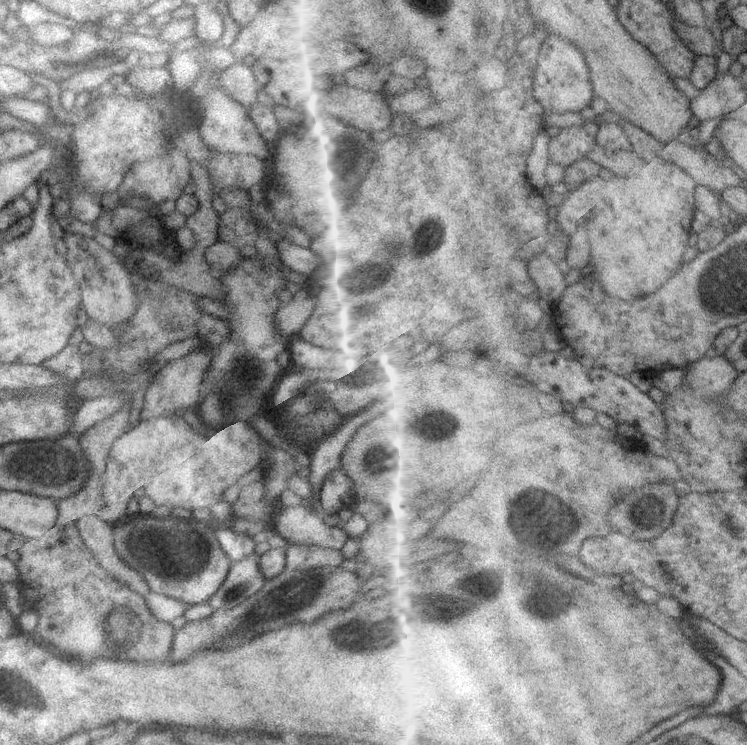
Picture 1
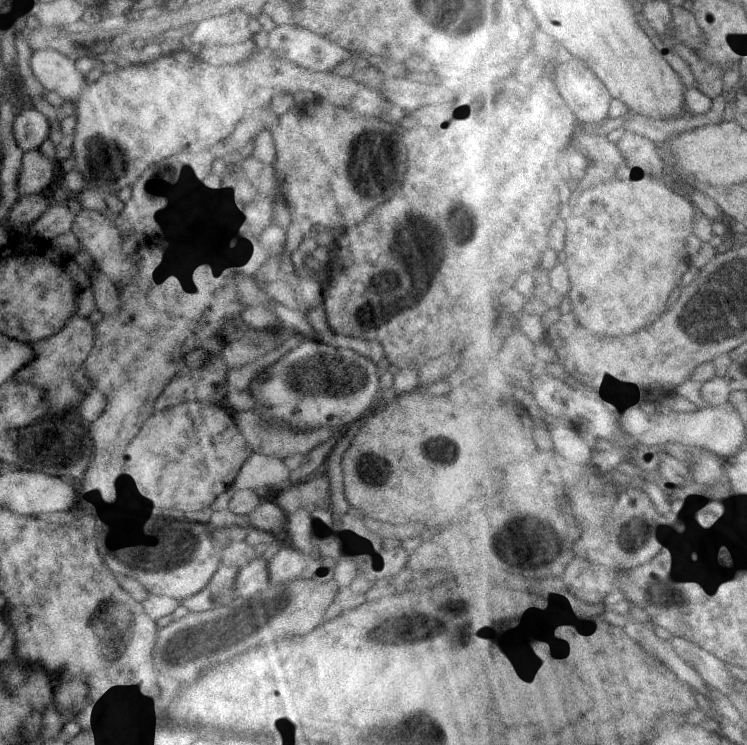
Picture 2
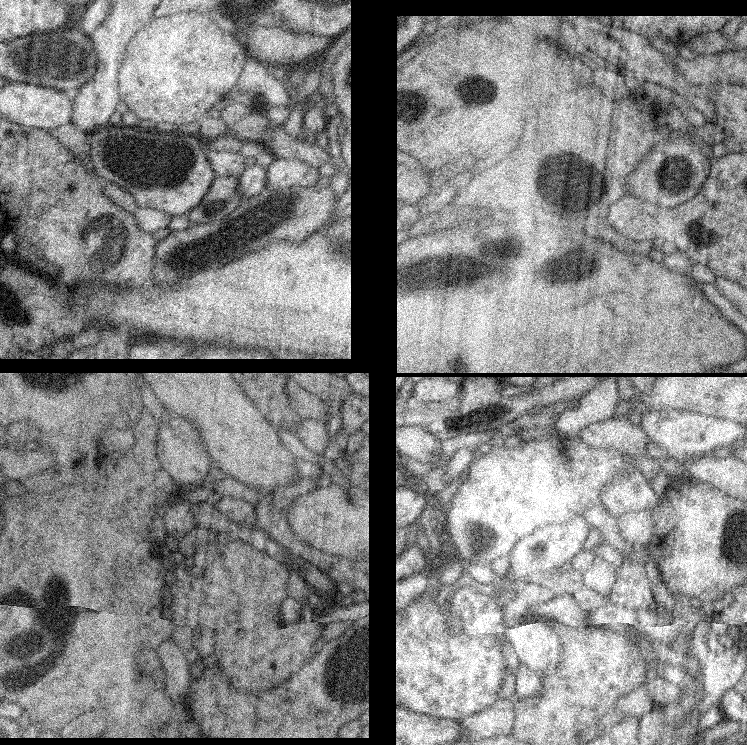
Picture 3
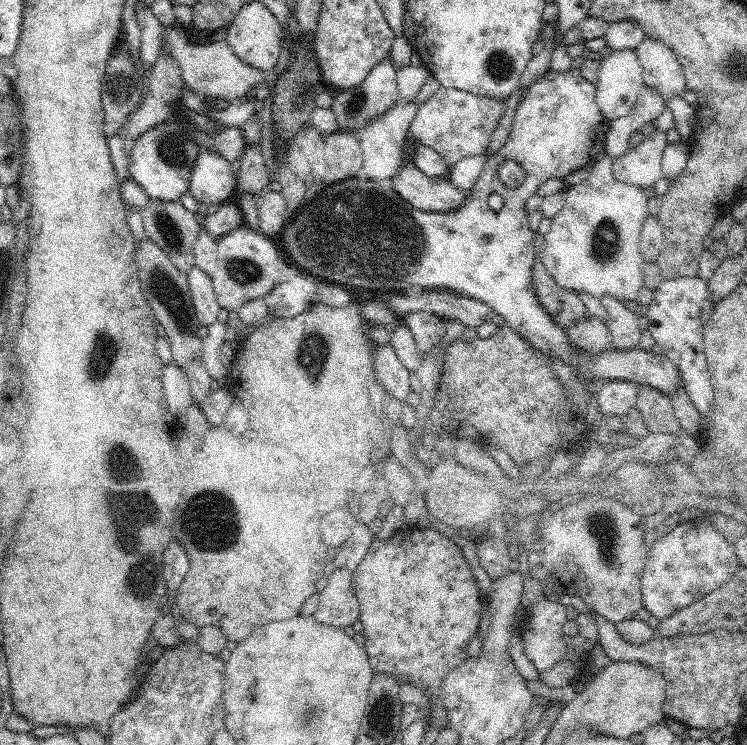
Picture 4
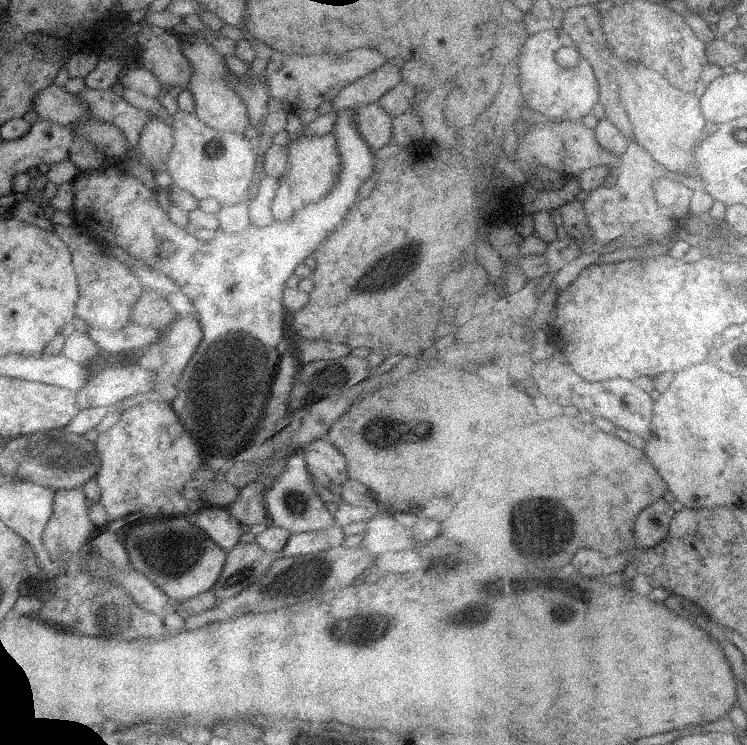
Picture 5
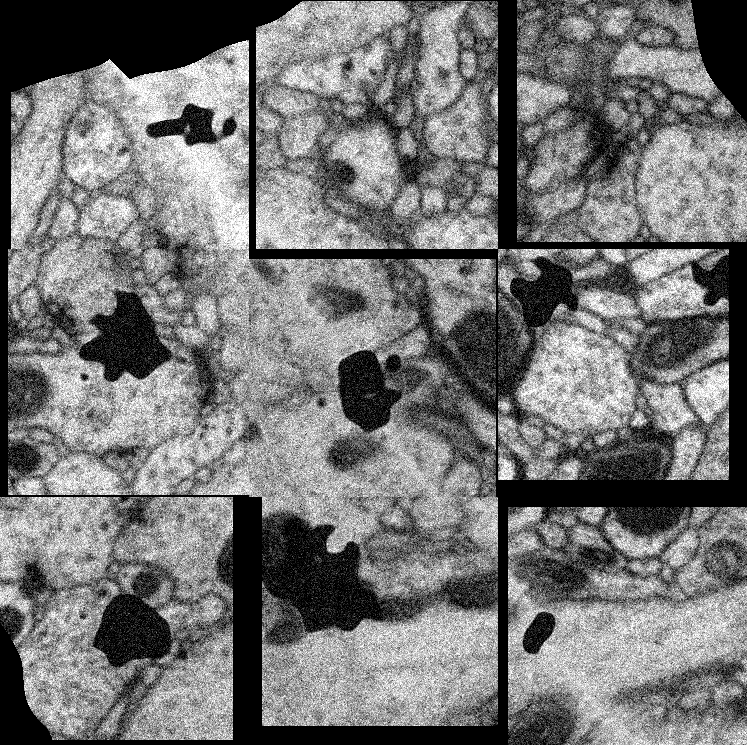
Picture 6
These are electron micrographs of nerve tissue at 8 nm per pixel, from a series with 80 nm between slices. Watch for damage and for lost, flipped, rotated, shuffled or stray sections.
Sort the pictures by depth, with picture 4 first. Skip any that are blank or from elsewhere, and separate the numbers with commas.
4, 5, 6, 1, 3, 2

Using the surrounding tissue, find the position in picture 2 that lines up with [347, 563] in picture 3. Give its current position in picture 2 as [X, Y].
[746, 198]

